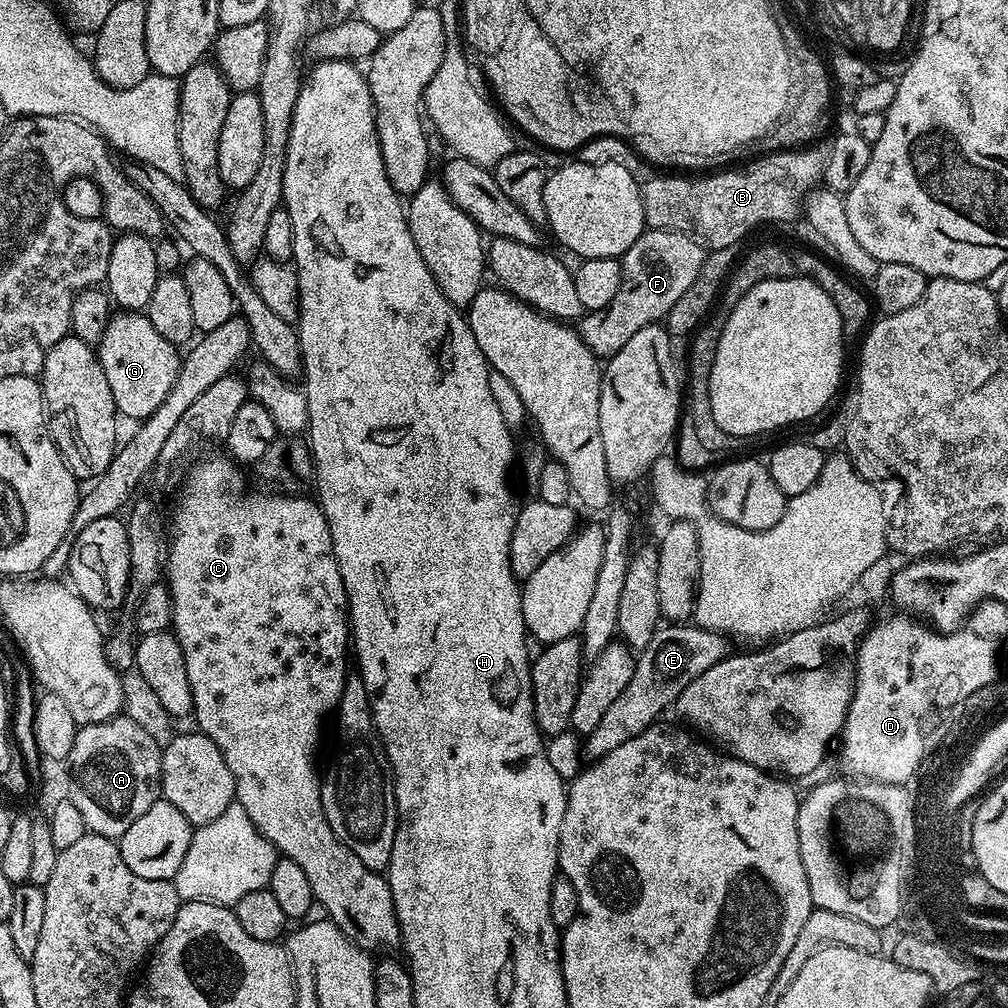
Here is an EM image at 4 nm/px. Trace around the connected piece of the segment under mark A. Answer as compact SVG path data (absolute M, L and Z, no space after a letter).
M121 714L97 724L86 724L76 729L74 746L70 750L67 762L72 773L72 793L70 799L82 814L88 832L97 836L118 838L137 818L142 818L156 800L161 799L160 771L162 770L162 747L146 734L125 714Z

